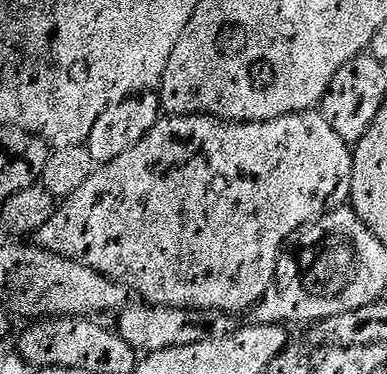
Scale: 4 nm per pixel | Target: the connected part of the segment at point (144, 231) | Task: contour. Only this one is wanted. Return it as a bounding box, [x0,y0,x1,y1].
[37,113,339,313]

